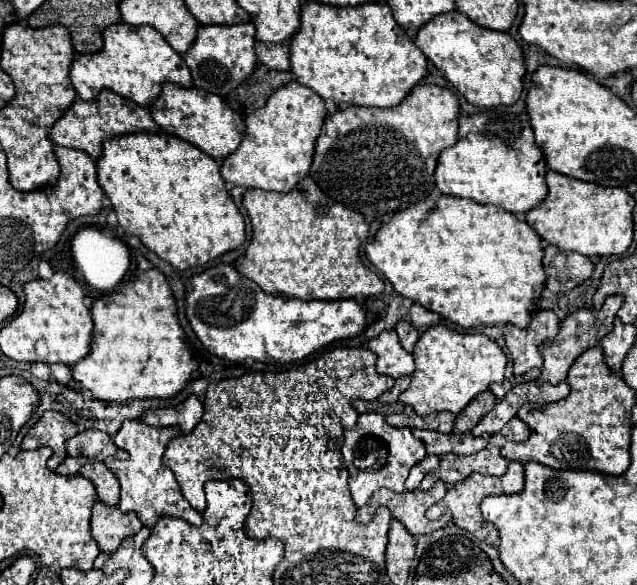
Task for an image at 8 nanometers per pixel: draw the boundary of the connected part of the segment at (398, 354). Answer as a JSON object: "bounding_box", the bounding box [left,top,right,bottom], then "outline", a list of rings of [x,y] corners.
{"bounding_box":[368,331,414,379],"outline":[[[382,331],[378,337],[370,339],[368,347],[376,353],[376,371],[392,379],[414,373],[414,357],[402,349],[396,331]]]}

